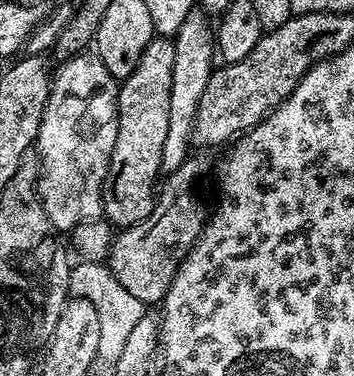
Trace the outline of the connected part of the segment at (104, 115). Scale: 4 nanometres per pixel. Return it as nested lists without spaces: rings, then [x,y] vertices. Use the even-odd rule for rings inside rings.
[[[82,52],[60,63],[49,87],[49,99],[39,124],[35,149],[39,159],[39,197],[54,230],[71,232],[79,224],[102,217],[101,187],[109,174],[109,161],[117,139],[118,79],[107,72],[103,60],[96,53]]]

